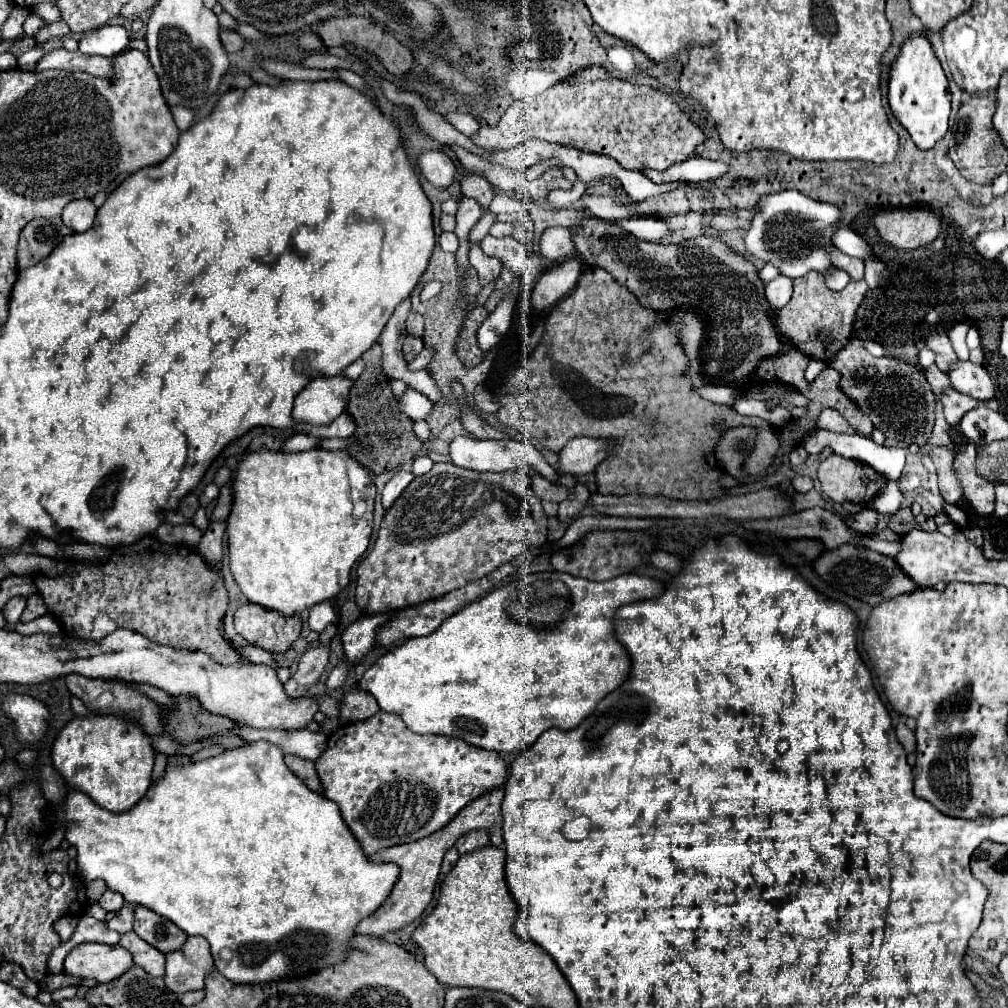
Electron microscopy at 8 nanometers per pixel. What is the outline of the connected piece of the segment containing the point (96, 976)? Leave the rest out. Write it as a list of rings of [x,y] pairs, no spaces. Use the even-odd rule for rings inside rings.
[[[80,943],[64,959],[64,973],[108,983],[132,967],[132,957],[120,945]]]

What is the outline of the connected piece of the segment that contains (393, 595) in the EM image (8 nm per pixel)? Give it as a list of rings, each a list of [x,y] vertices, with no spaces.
[[[436,463],[426,475],[414,477],[412,485],[406,487],[406,491],[400,495],[400,499],[392,505],[392,509],[388,509],[388,513],[384,515],[384,521],[380,525],[378,531],[378,539],[374,549],[366,555],[366,559],[358,565],[358,585],[356,585],[356,605],[362,613],[366,615],[374,615],[374,613],[388,613],[388,611],[398,611],[398,609],[406,609],[412,605],[420,605],[424,601],[432,601],[438,599],[454,589],[460,589],[464,585],[468,585],[470,581],[480,581],[482,577],[486,577],[490,571],[498,569],[502,563],[508,563],[512,559],[516,559],[526,547],[538,547],[542,543],[546,543],[546,533],[548,533],[548,525],[546,525],[546,513],[542,509],[542,501],[538,499],[538,495],[532,489],[532,477],[526,469],[520,471],[506,471],[506,473],[476,473],[476,471],[468,471],[468,469],[460,469],[452,463]]]

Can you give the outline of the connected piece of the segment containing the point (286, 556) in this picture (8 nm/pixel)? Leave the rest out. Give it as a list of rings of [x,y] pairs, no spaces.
[[[262,449],[248,453],[234,477],[234,505],[226,527],[230,569],[246,599],[282,615],[300,615],[322,601],[334,599],[342,587],[348,587],[354,563],[370,545],[374,499],[376,487],[370,473],[346,451],[274,453]]]

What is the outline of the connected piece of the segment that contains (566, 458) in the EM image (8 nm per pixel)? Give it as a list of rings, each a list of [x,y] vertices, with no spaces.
[[[576,437],[564,445],[560,451],[560,471],[570,475],[586,475],[596,469],[596,465],[606,457],[610,443],[590,437]]]

